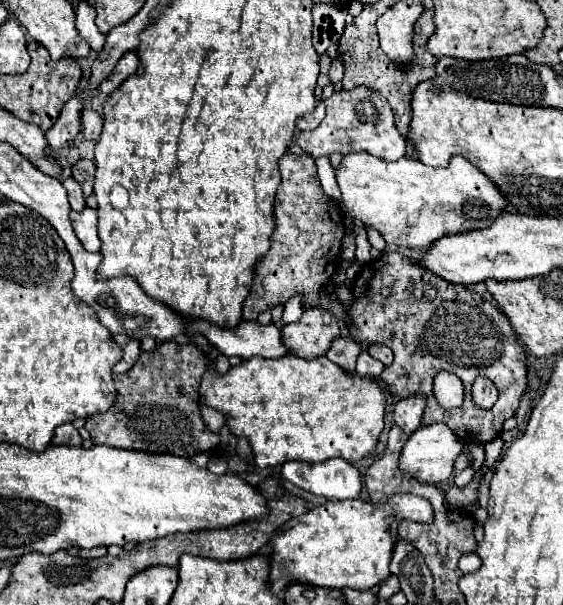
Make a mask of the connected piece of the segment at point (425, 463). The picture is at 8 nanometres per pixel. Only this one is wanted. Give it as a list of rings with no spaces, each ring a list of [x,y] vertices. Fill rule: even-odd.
[[[435,423],[435,425],[427,425],[427,427],[419,427],[415,433],[411,433],[409,441],[403,447],[401,459],[399,459],[399,467],[409,473],[411,477],[419,479],[421,483],[441,483],[445,479],[449,479],[449,475],[453,473],[453,465],[455,459],[461,455],[463,451],[463,443],[451,433],[451,429],[447,429],[447,425],[443,423]]]

